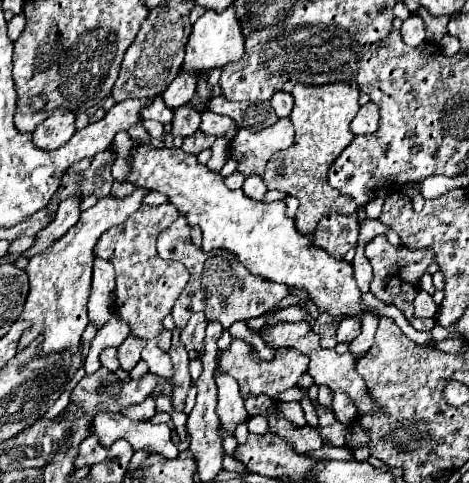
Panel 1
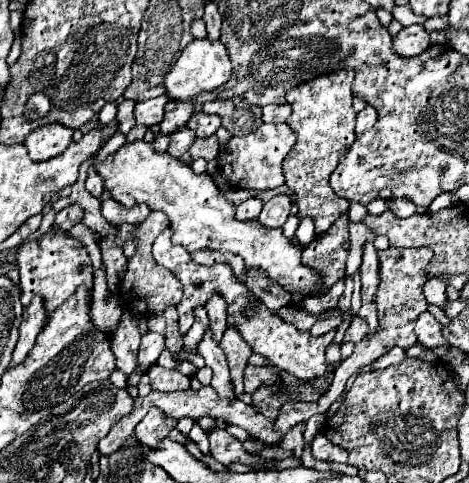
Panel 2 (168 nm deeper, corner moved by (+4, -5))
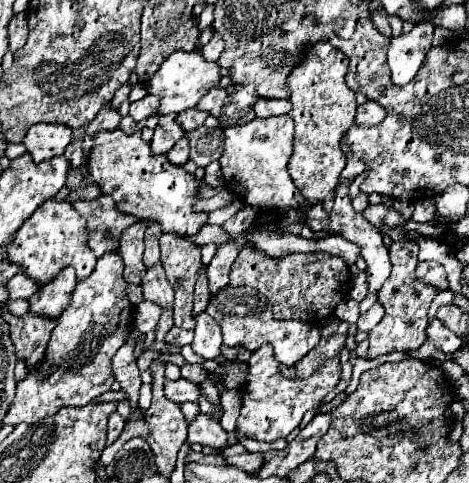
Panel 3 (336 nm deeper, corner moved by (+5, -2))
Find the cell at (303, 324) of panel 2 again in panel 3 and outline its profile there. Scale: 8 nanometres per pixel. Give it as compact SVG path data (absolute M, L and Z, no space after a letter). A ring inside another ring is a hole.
M347 297L336 306L334 315L350 324L356 323L360 316L359 303Z

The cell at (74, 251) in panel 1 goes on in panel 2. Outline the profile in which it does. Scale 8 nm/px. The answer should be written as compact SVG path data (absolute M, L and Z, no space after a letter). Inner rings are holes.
M51 227L37 242L27 242L17 248L17 270L21 274L21 304L27 306L33 296L43 296L47 314L61 306L81 284L93 286L93 266L81 242L65 231Z

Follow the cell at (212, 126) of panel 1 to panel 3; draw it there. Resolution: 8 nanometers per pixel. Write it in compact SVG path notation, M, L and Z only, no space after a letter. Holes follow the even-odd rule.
M186 109L182 113L178 113L178 123L184 127L184 131L194 131L198 129L200 125L204 125L204 119L208 117L206 111L200 111L200 109Z

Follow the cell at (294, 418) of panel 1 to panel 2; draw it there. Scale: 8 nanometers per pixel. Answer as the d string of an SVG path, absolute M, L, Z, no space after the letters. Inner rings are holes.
M297 424L297 426L293 426L293 428L285 434L285 438L283 438L283 442L281 442L281 448L291 450L295 458L301 458L303 448L305 448L303 432L305 432L305 424Z

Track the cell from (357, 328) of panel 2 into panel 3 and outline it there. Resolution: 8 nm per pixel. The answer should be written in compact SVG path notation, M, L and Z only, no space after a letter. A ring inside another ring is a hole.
M376 301L366 313L362 313L360 315L360 319L358 319L358 331L370 331L372 327L376 327L378 323L380 323L380 319L382 319L382 315L384 315L384 309L382 309L382 305Z

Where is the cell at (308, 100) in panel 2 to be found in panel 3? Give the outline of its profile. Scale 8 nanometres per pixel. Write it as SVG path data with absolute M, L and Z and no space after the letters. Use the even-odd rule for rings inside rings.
M320 41L308 49L306 59L288 75L286 81L292 101L288 115L296 123L294 153L288 161L288 173L300 193L310 203L322 203L324 211L332 209L338 177L346 165L344 153L340 149L340 139L354 125L356 115L354 91L344 81L346 71L348 57L334 49L330 43Z

